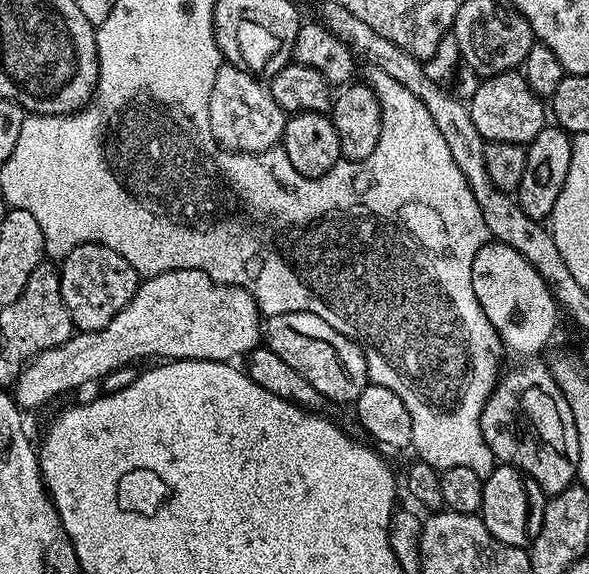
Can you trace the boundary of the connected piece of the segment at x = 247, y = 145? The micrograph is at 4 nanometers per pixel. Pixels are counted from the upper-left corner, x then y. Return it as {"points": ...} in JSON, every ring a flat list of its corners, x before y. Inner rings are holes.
{"points":[[227,62,221,63,217,76,214,77,214,90,210,90,210,126,214,130,217,144,231,148,233,152,268,152,277,147,284,138,286,114,278,102,274,102,267,83,261,82,244,68]]}

